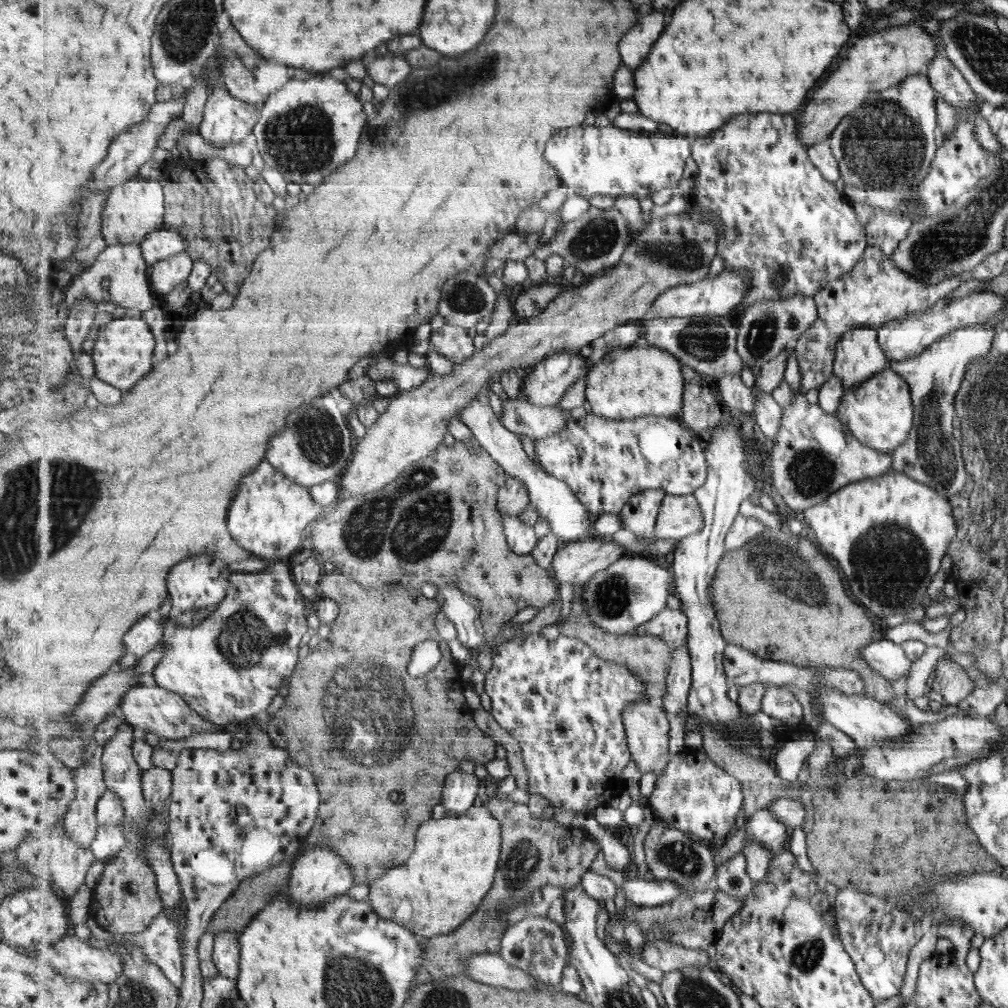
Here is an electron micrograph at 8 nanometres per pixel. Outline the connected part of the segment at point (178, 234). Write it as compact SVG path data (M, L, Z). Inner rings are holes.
M163 228L152 232L140 244L142 254L149 266L181 252L189 252L189 243L182 231Z

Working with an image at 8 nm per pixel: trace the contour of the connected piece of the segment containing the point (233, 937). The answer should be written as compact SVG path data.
M223 931L216 934L212 960L221 974L237 984L240 974L241 931Z

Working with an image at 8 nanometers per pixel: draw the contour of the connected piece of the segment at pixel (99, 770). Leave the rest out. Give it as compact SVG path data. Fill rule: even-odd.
M87 742L87 751L85 751L85 763L81 767L77 767L74 770L75 784L77 784L77 795L75 800L70 803L70 808L64 817L64 824L66 825L66 832L73 838L78 844L83 844L86 848L90 848L90 845L95 841L98 834L98 817L97 807L99 799L102 794L108 789L104 779L103 770L103 754L105 748L98 743Z

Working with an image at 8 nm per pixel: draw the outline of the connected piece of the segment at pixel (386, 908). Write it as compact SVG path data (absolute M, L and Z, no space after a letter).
M473 806L467 813L426 821L416 835L415 854L405 865L373 878L369 902L381 918L403 923L421 937L456 931L486 900L502 857L502 823L491 808Z

